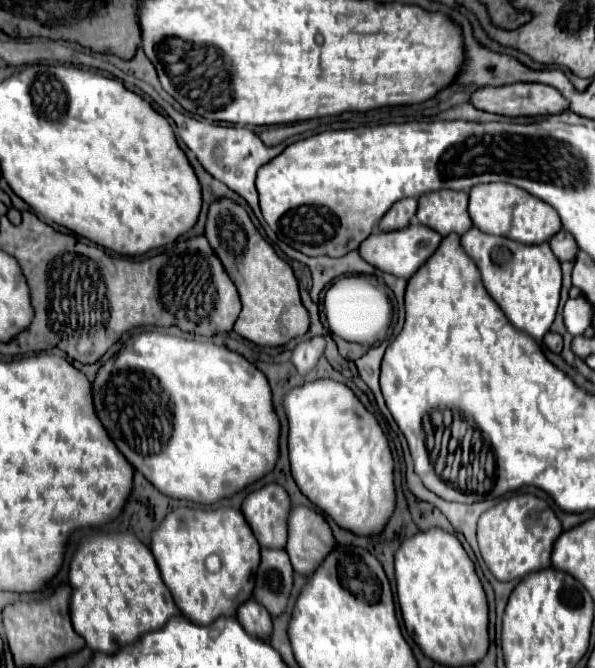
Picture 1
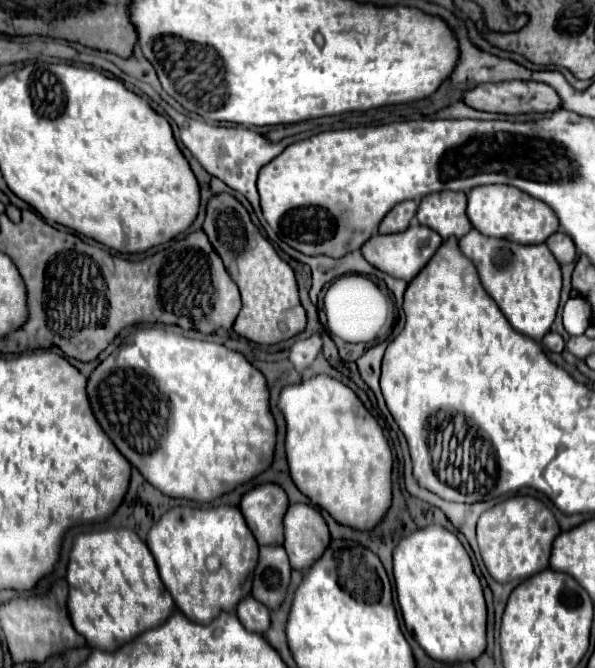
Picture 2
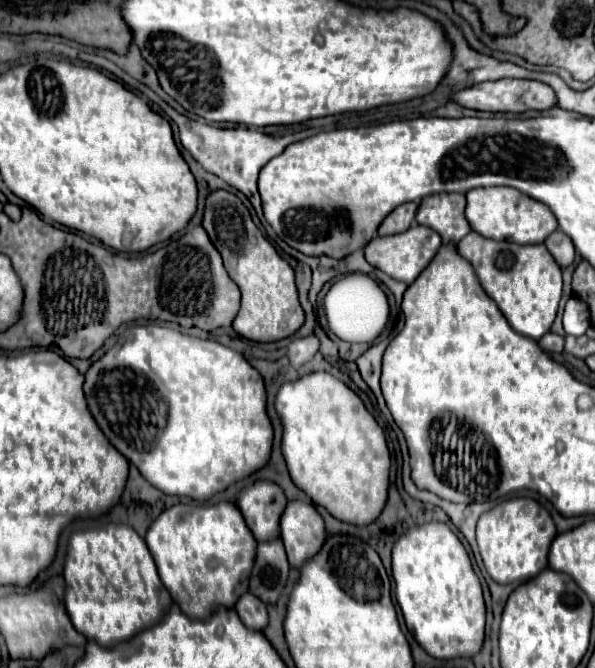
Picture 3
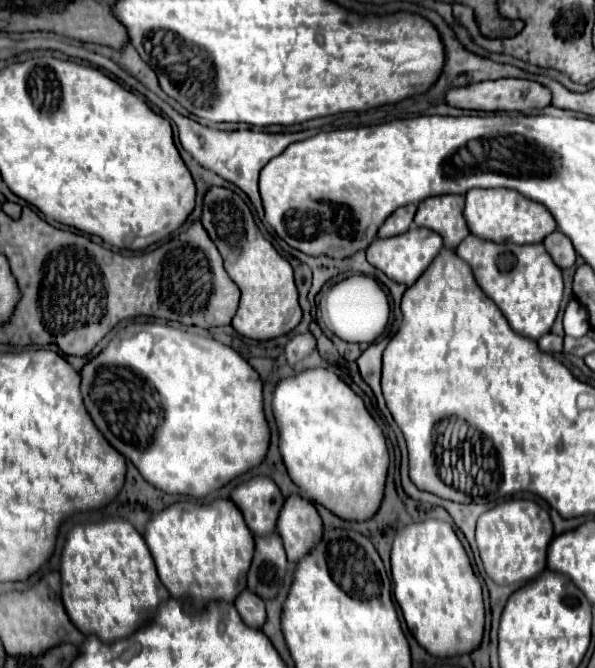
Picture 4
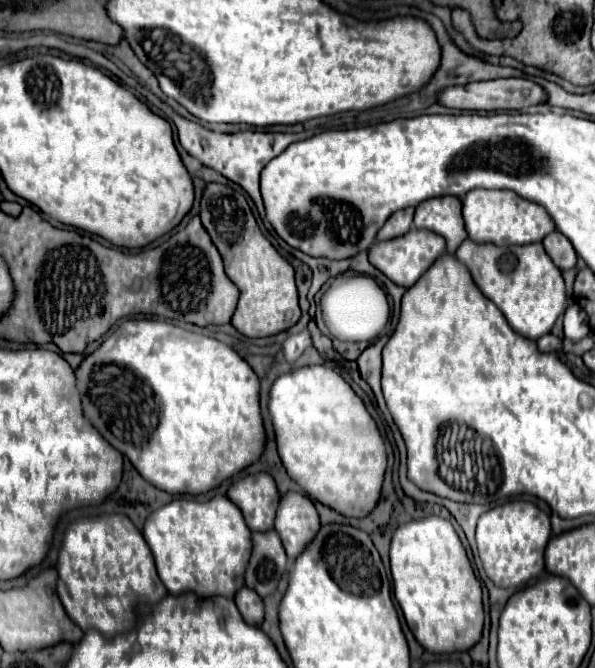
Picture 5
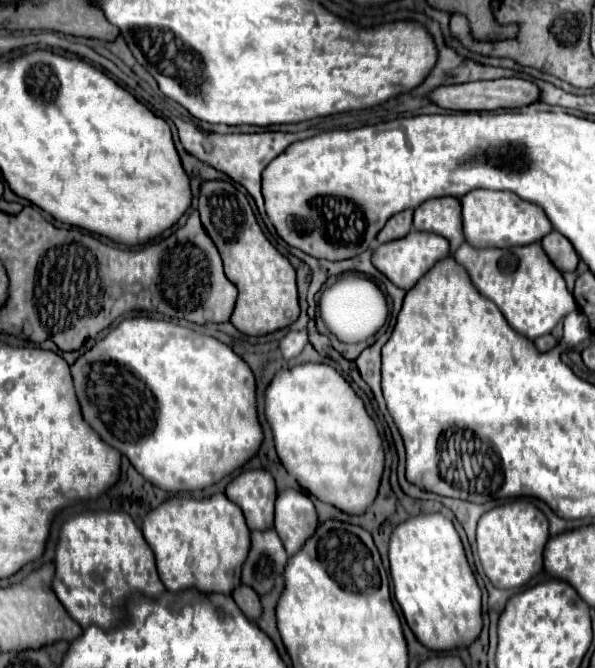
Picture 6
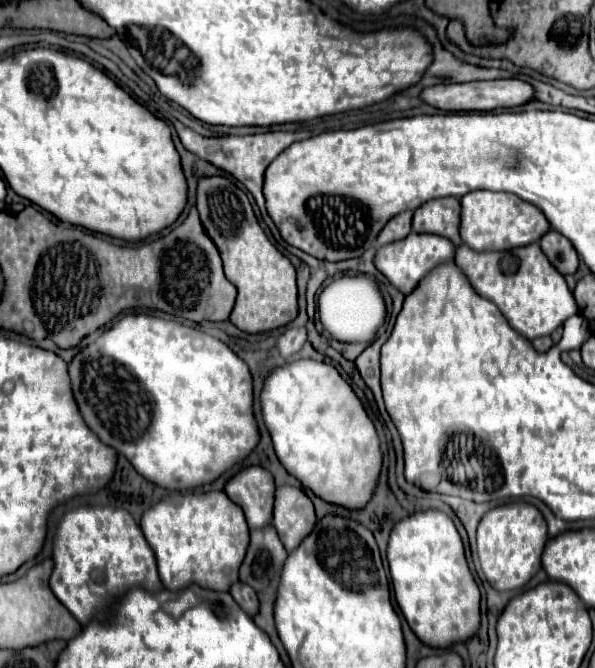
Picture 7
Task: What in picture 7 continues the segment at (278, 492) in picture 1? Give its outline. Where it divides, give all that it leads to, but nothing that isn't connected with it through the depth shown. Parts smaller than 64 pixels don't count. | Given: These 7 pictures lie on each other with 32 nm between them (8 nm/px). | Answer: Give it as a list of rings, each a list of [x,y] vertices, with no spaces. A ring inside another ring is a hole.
[[[246,466],[224,486],[230,500],[240,504],[250,528],[262,528],[272,520],[274,480],[262,466]]]

